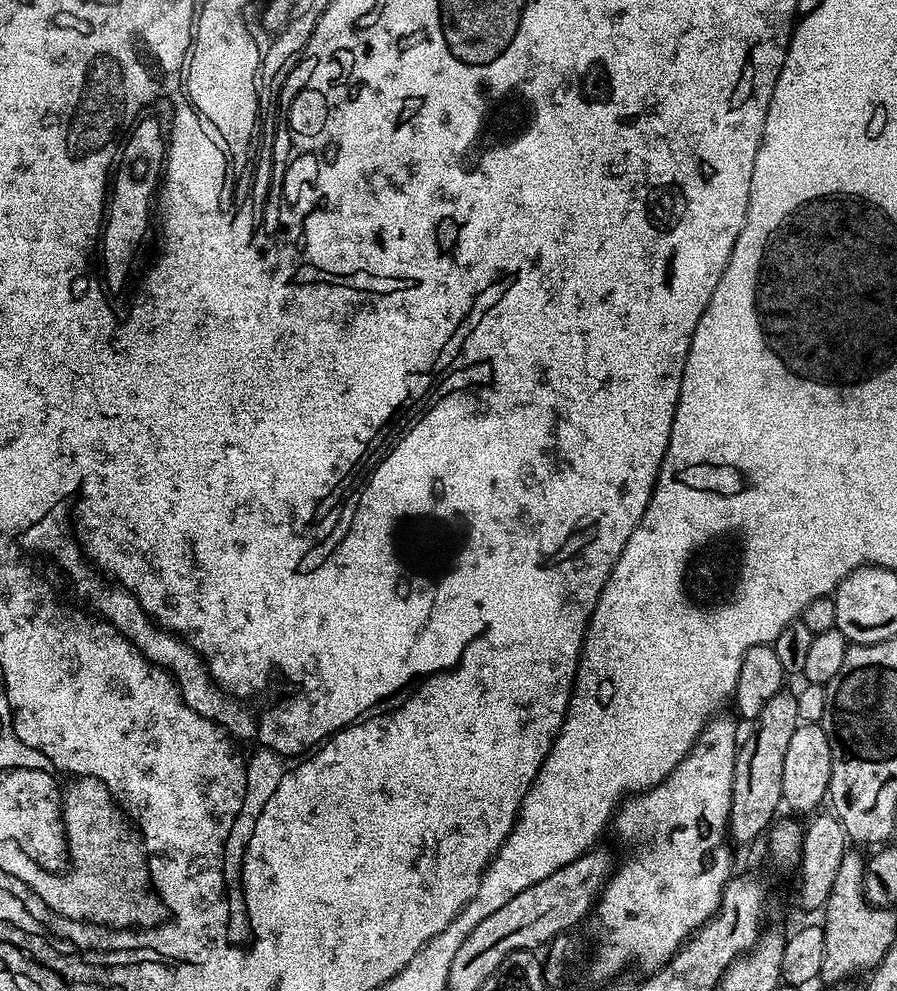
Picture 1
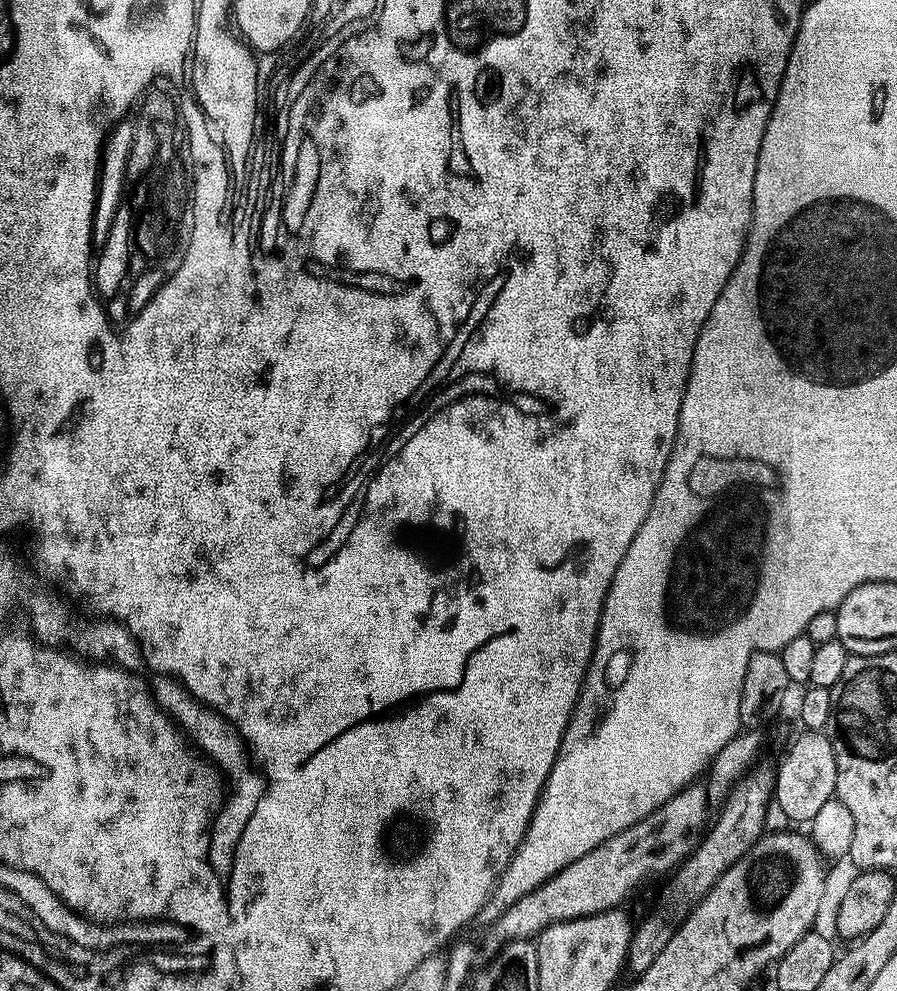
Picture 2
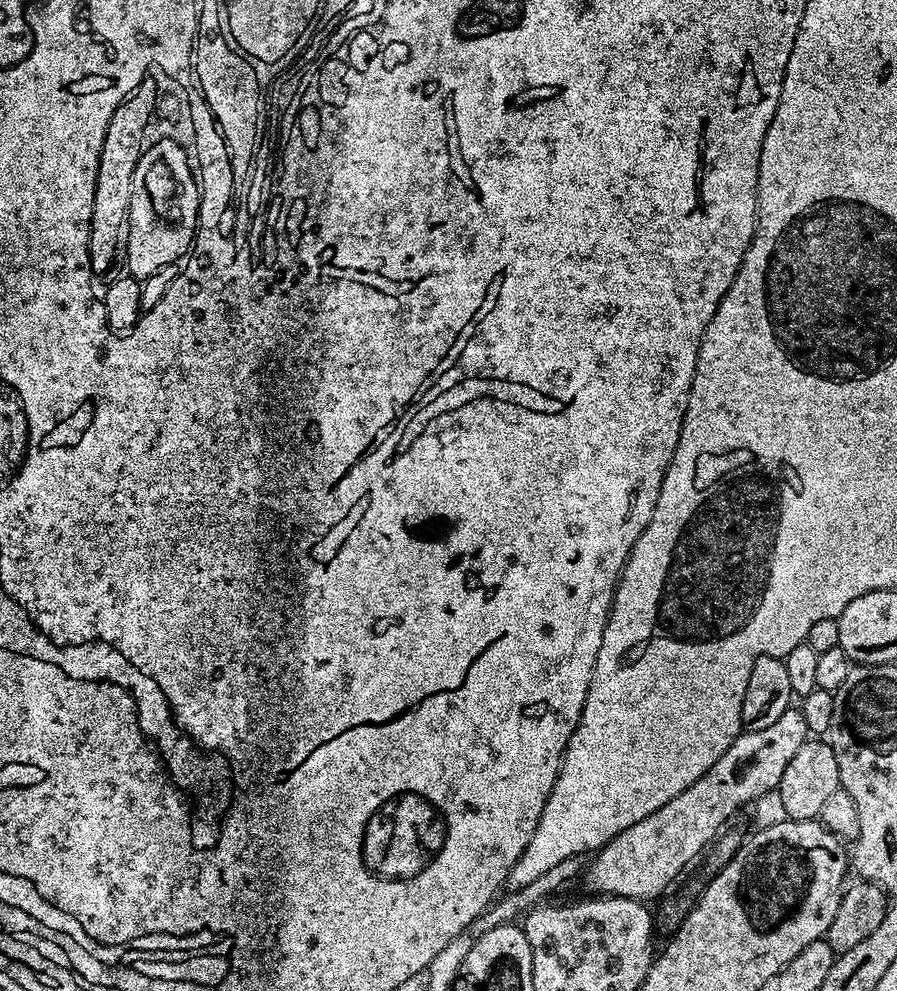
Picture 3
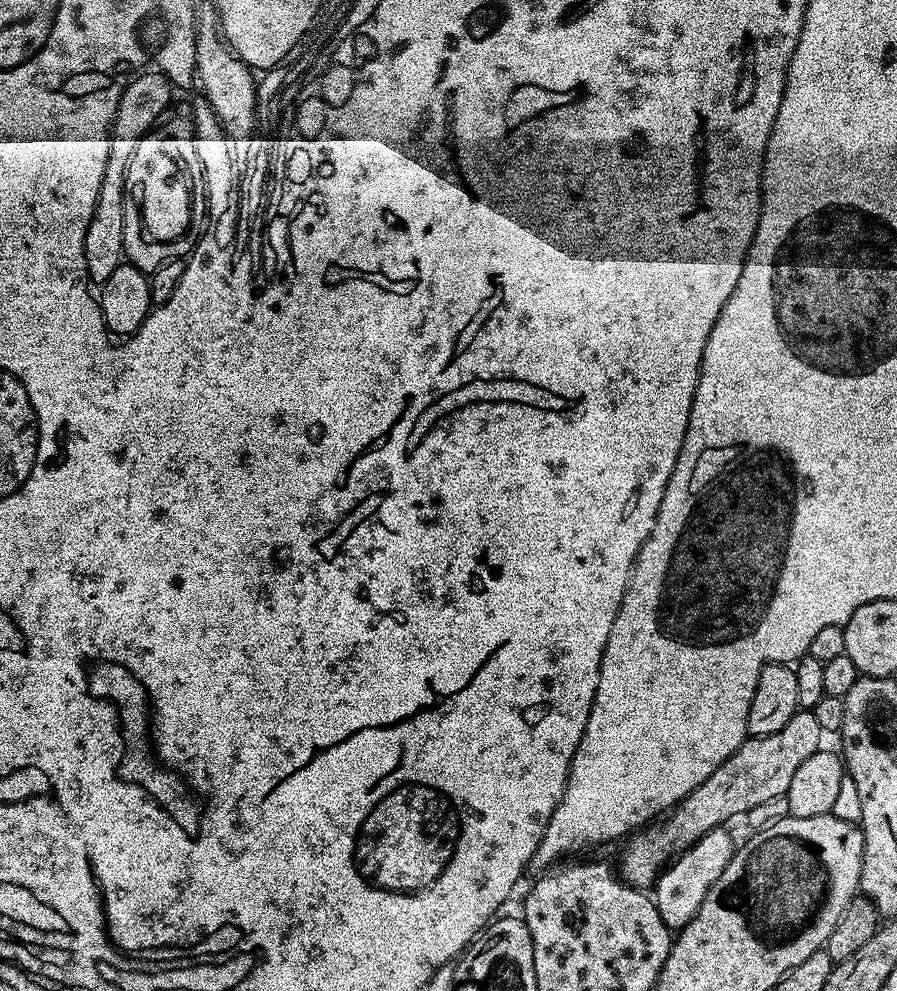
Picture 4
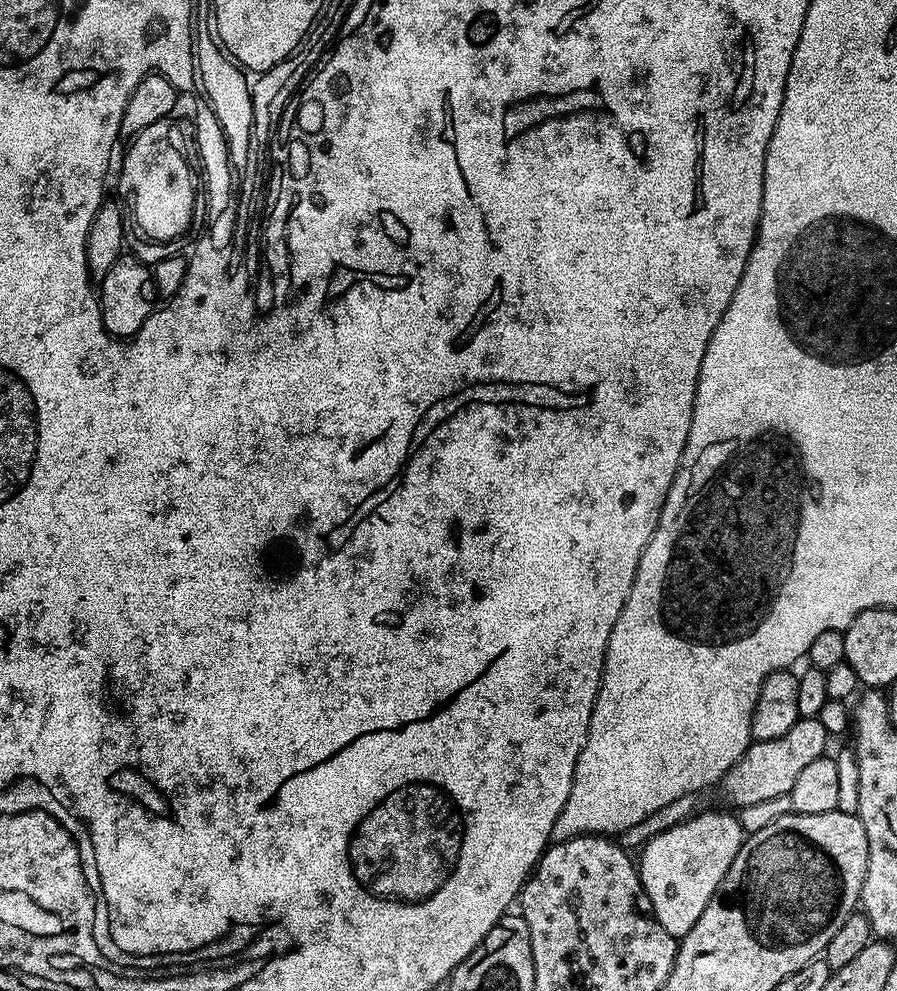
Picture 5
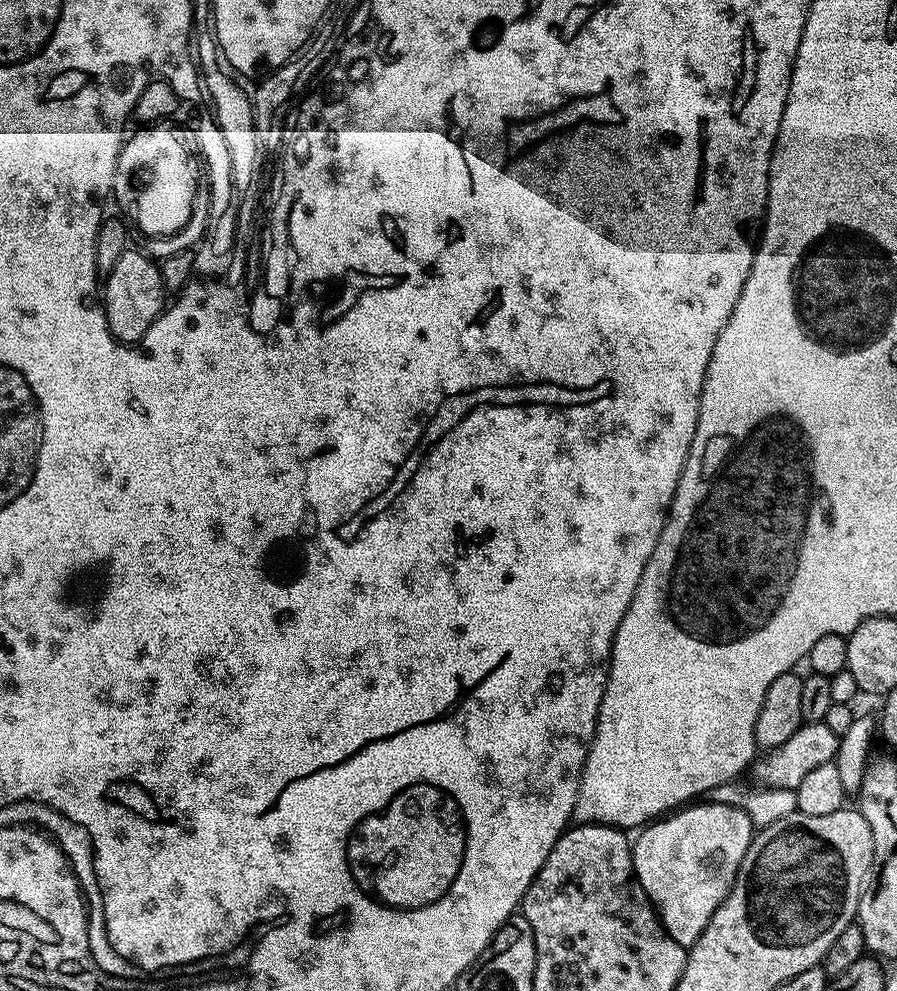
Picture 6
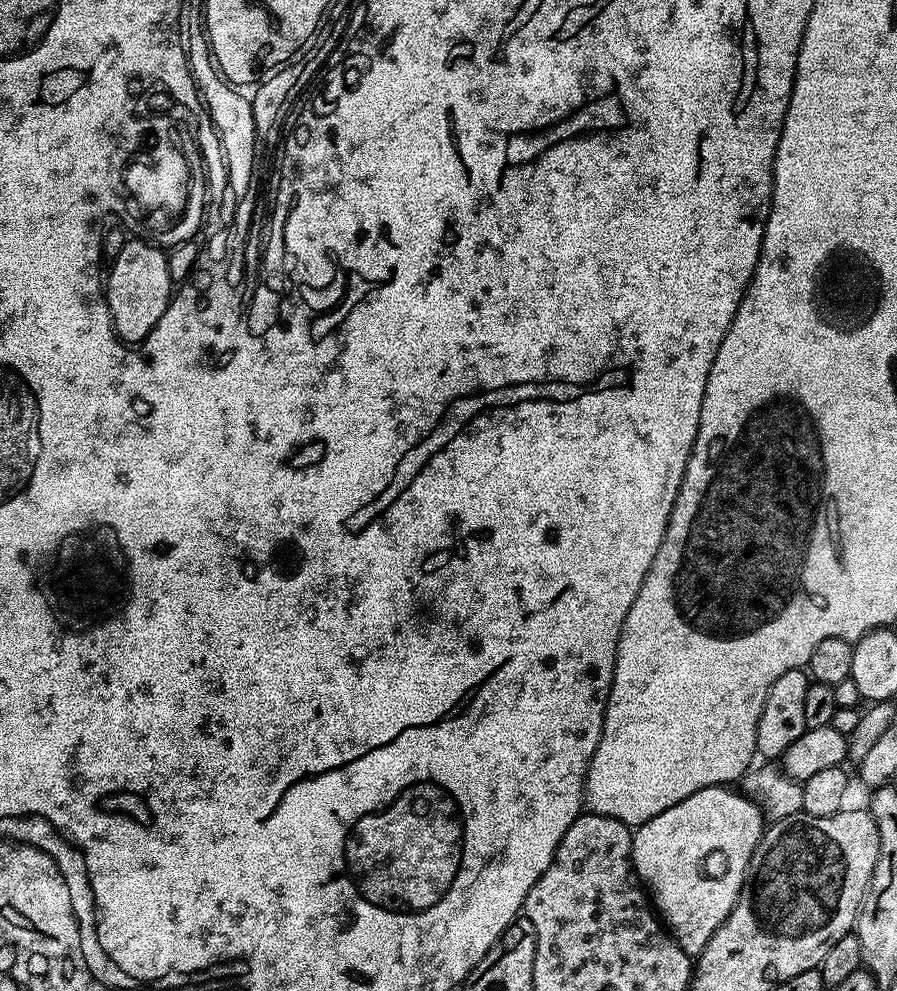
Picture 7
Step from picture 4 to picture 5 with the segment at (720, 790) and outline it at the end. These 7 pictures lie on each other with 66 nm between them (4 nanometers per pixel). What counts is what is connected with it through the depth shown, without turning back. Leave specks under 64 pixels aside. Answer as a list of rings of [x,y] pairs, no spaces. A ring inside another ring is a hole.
[[[801,718],[794,726],[790,726],[790,730],[786,730],[786,734],[782,734],[782,738],[758,740],[749,744],[744,757],[724,775],[722,787],[725,798],[737,804],[736,808],[741,810],[768,799],[789,795],[802,769],[829,751],[828,743],[828,731],[819,718]]]

